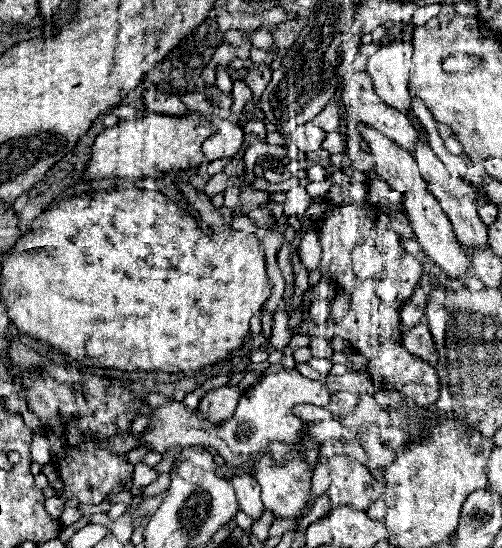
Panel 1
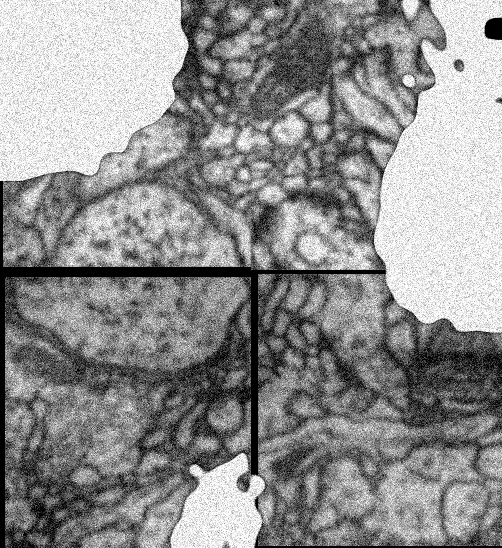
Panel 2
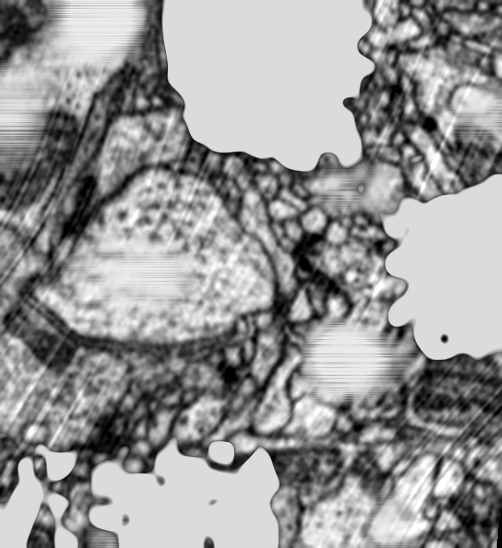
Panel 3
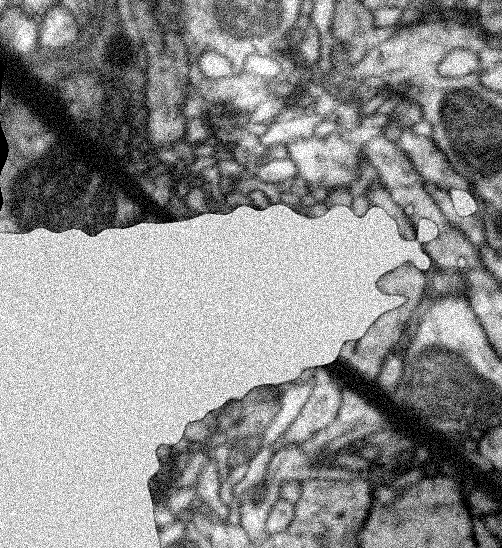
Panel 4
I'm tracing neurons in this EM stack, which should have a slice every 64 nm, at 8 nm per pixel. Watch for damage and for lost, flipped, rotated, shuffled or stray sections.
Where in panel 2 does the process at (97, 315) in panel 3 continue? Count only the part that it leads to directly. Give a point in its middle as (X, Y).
(147, 286)

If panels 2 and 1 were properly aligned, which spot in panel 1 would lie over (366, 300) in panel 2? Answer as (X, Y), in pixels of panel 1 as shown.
(389, 307)

